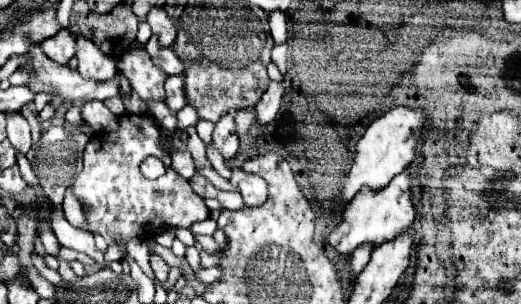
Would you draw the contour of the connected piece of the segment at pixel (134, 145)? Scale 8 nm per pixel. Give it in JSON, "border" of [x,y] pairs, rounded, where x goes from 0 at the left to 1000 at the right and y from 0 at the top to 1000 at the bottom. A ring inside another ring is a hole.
{"border":[[[230,378],[226,431],[192,438],[192,484],[165,484],[161,556],[138,609],[138,628],[154,668],[173,674],[173,701],[165,707],[169,760],[192,766],[207,799],[273,780],[273,753],[292,766],[292,753],[315,747],[365,747],[372,727],[388,727],[403,701],[392,674],[392,655],[369,628],[365,602],[322,549],[326,510],[311,484],[311,444],[303,418],[292,418],[288,444],[280,444],[269,411],[299,411],[299,398],[288,378]],[[284,510],[303,523],[311,516],[319,536],[315,582],[288,595],[273,576],[269,536]]]}

